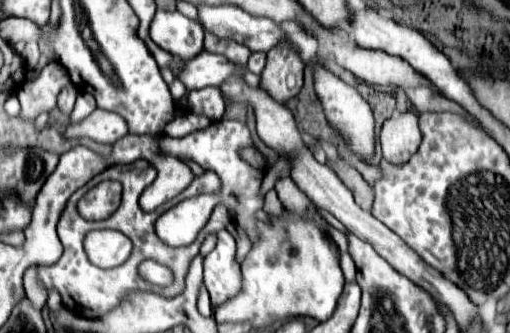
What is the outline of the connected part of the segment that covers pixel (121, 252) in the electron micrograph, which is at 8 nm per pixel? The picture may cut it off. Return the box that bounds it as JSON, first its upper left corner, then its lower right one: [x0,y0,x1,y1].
[87,230,132,268]

